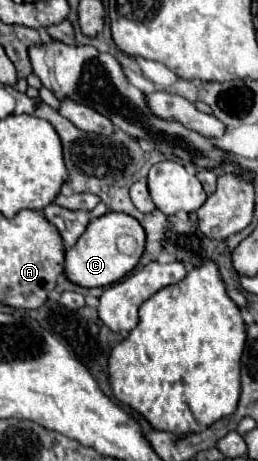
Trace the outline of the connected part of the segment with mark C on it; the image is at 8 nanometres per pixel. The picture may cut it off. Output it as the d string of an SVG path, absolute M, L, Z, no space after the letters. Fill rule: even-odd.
M107 212L101 218L91 220L87 230L83 232L83 236L77 240L77 244L65 252L65 264L63 264L65 276L73 284L83 286L83 288L109 286L109 284L121 280L125 274L129 274L137 266L137 262L143 254L143 246L145 246L145 232L135 218L121 214L121 212ZM121 236L129 236L135 240L135 252L133 254L125 254L119 250L117 240Z

